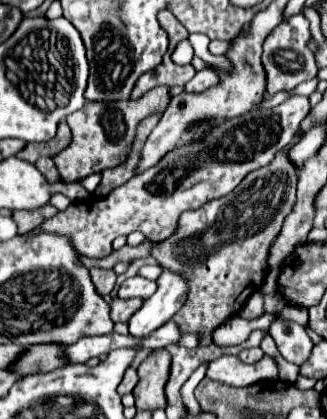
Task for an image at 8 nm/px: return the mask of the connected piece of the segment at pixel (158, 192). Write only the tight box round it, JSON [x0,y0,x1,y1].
[30,96,310,258]

